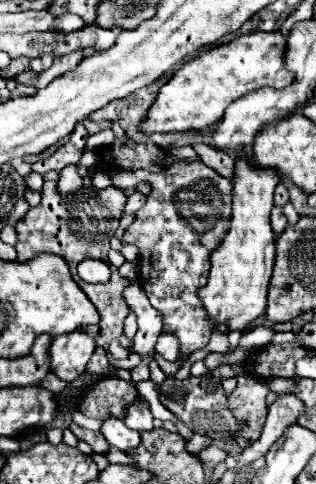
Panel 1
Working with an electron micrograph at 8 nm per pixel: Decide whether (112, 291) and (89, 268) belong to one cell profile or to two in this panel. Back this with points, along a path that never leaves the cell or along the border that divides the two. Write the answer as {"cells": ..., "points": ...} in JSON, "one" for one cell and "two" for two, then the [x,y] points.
{"cells":"two","points":[[88,283],[107,283],[111,277],[110,266]]}

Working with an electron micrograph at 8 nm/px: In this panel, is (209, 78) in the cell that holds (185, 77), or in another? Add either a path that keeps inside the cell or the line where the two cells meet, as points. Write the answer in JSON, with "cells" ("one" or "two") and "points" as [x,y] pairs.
{"cells":"one","points":[[198,80]]}

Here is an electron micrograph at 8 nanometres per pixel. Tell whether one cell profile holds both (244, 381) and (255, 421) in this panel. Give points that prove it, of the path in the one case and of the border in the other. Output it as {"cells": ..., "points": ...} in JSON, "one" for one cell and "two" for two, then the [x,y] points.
{"cells":"one","points":[[257,399]]}

